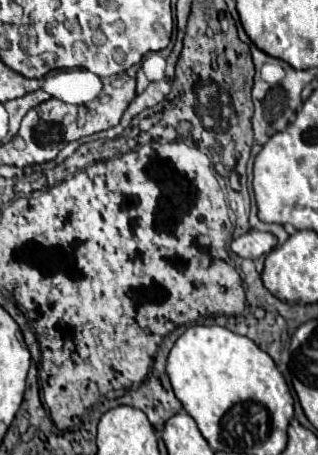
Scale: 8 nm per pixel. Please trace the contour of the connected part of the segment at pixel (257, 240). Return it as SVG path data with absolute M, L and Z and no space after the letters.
M250 230L234 238L230 244L232 252L236 252L242 258L252 258L252 260L266 256L274 246L276 246L276 236L270 232L258 232L258 230Z

